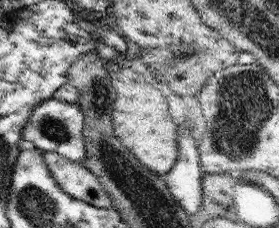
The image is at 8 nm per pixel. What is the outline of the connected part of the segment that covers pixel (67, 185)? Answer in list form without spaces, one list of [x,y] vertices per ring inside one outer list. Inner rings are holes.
[[[44,152],[43,158],[62,191],[96,208],[113,207],[98,177],[82,162],[70,161],[56,152]]]

